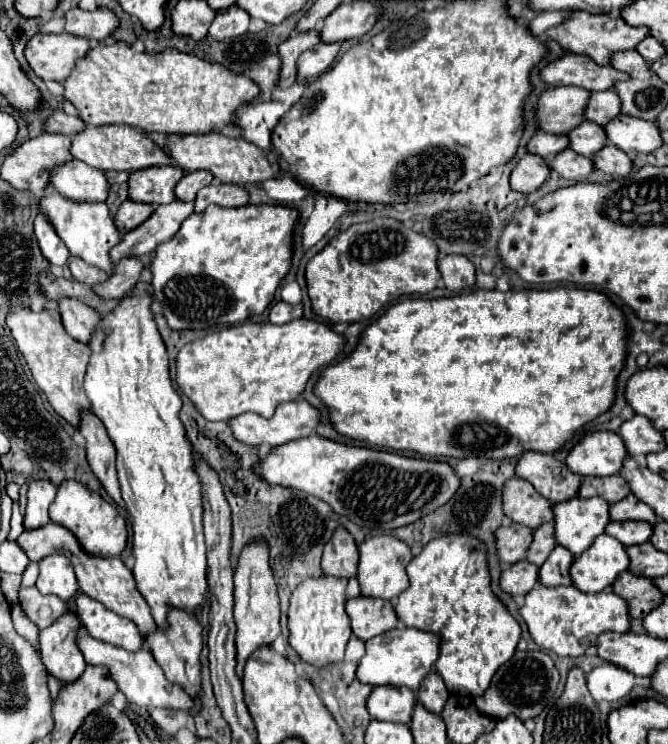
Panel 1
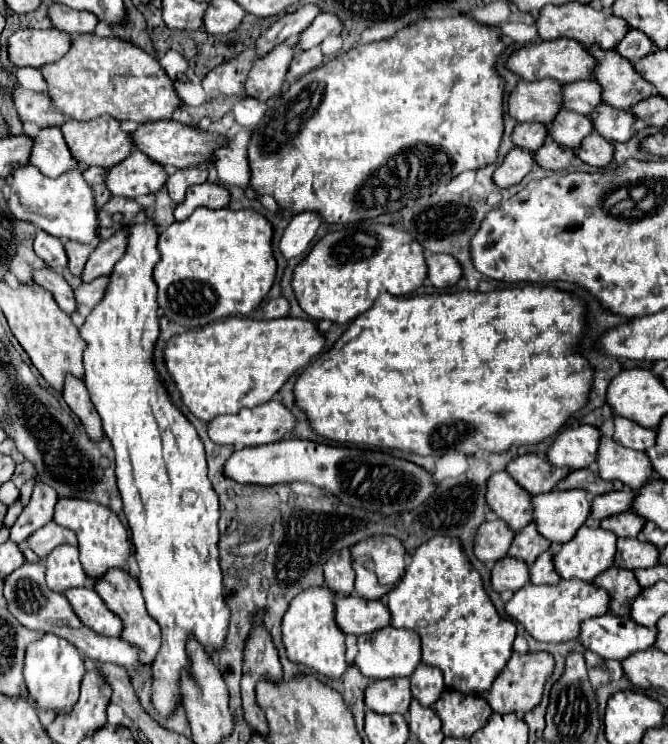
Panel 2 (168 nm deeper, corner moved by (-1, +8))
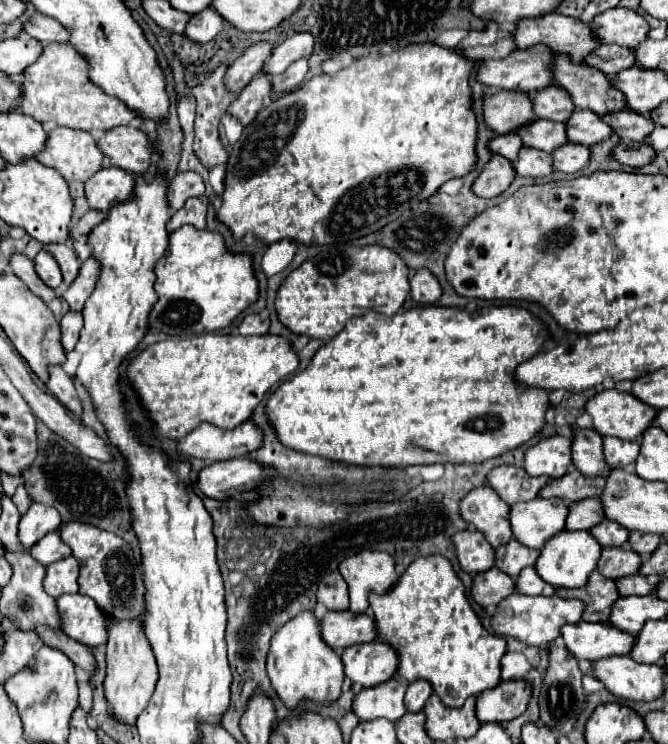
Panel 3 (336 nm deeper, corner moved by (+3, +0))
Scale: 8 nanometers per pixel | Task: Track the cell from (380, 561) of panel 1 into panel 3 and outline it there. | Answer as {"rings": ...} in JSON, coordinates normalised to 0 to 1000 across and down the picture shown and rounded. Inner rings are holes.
{"rings":[[[543,739],[516,750],[507,758],[507,769],[522,788],[522,820],[531,825],[543,825],[552,817],[552,796],[579,796],[597,780],[588,747],[567,739]]]}

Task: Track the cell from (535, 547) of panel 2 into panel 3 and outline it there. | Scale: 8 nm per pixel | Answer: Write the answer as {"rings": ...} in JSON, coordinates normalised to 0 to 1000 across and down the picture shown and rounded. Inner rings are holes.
{"rings":[[[762,726],[756,734],[747,734],[741,739],[741,761],[771,780],[783,763],[801,758],[804,747],[807,739],[786,737],[774,726]]]}

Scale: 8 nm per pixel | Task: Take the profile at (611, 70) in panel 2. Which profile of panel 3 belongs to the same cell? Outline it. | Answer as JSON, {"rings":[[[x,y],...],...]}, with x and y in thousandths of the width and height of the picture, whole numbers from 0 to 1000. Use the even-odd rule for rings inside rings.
{"rings":[[[834,73],[828,78],[825,105],[831,116],[852,124],[861,145],[879,145],[894,156],[936,145],[936,132],[921,118],[912,118],[912,108],[903,97],[858,86],[852,75]]]}

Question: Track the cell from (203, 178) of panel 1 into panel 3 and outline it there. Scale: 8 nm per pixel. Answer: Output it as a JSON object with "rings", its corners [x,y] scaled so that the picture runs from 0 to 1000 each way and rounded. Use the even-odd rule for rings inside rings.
{"rings":[[[268,231],[253,245],[253,277],[256,277],[256,282],[274,280],[274,274],[283,266],[295,266],[304,261],[307,261],[307,247],[295,231]]]}

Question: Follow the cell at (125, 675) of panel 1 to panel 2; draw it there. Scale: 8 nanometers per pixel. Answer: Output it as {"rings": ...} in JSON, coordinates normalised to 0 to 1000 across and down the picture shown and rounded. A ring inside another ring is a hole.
{"rings":[[[37,755],[31,763],[25,763],[22,769],[16,769],[7,777],[7,804],[13,809],[13,823],[40,844],[46,847],[61,847],[61,849],[79,849],[97,860],[103,860],[130,887],[142,887],[142,890],[166,890],[175,892],[187,901],[223,901],[223,892],[214,892],[208,887],[208,871],[202,866],[193,866],[181,858],[166,858],[166,855],[154,855],[139,849],[136,844],[130,844],[118,828],[109,823],[109,817],[103,815],[103,806],[97,804],[97,798],[85,798],[79,796],[70,785],[67,785],[67,761],[64,755],[58,758],[43,758]]]}

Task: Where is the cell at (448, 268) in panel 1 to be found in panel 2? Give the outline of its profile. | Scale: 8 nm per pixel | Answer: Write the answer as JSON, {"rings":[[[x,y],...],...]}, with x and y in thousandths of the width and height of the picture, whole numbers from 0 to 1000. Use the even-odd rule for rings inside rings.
{"rings":[[[645,341],[639,344],[642,376],[651,387],[675,387],[690,376],[690,355],[672,341]]]}

